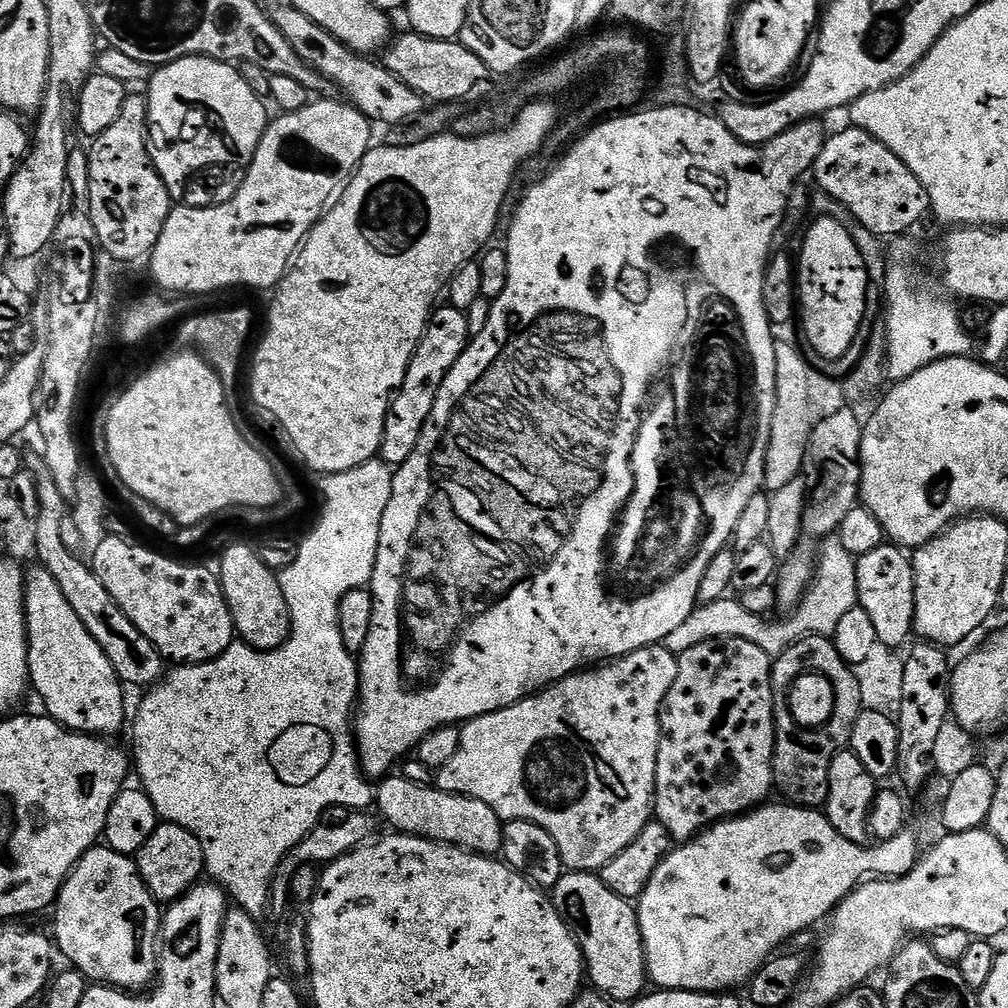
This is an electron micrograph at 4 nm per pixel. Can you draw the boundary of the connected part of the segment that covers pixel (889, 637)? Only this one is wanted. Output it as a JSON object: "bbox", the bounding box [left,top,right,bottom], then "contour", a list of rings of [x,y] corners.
{"bbox":[856,542,914,649],"contour":[[[885,542],[878,550],[862,554],[856,561],[856,599],[874,621],[876,643],[903,649],[909,643],[908,635],[914,632],[914,570],[909,553]]]}

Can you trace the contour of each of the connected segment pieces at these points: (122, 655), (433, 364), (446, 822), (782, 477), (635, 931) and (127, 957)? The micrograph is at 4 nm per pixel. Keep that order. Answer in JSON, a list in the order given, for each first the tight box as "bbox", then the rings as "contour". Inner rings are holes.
[{"bbox":[26,454,166,688],"contour":[[[36,454],[36,456],[29,455],[26,460],[27,471],[31,472],[36,478],[36,485],[38,486],[38,502],[40,509],[35,519],[36,524],[36,555],[37,561],[41,567],[47,569],[49,574],[58,582],[59,589],[62,594],[65,594],[66,600],[71,606],[71,609],[81,618],[82,624],[86,626],[91,636],[100,646],[102,646],[103,653],[110,659],[110,664],[114,666],[115,672],[118,674],[121,683],[131,686],[142,686],[141,688],[149,687],[157,683],[165,673],[166,662],[160,652],[153,643],[150,642],[144,634],[142,634],[137,627],[133,626],[128,618],[121,612],[121,608],[114,598],[110,596],[110,592],[106,590],[102,582],[93,574],[91,567],[84,561],[84,563],[66,546],[66,542],[62,536],[64,528],[64,520],[66,524],[66,517],[70,512],[69,501],[62,498],[62,494],[58,491],[58,485],[55,484],[54,478],[50,478],[50,470],[46,466],[43,455]]]},{"bbox":[378,306,469,465],"contour":[[[440,306],[433,311],[432,317],[428,320],[428,329],[424,331],[420,345],[412,355],[400,391],[392,397],[392,405],[388,408],[378,453],[379,459],[385,464],[402,465],[406,458],[410,458],[410,454],[414,454],[414,446],[418,446],[418,438],[430,418],[430,410],[434,410],[438,390],[454,362],[458,362],[458,358],[467,348],[469,339],[468,318],[465,313],[451,306]]]},{"bbox":[374,774,504,857],"contour":[[[389,774],[379,781],[374,792],[374,804],[384,815],[389,829],[406,836],[425,836],[442,844],[454,844],[482,856],[495,857],[502,846],[504,824],[486,802],[478,802],[456,792],[443,792],[441,788],[410,782],[403,774]]]},{"bbox":[764,341,813,493],"contour":[[[791,341],[775,344],[777,355],[777,385],[775,386],[775,408],[771,418],[771,438],[767,458],[764,461],[764,488],[773,493],[785,491],[804,467],[809,438],[813,429],[811,406],[808,402],[807,381],[811,372]]]},{"bbox":[554,871,650,1002],"contour":[[[565,871],[555,886],[554,903],[557,910],[566,917],[576,934],[576,941],[580,943],[586,976],[590,984],[592,980],[591,987],[613,1001],[632,1002],[645,995],[650,977],[648,962],[644,958],[640,917],[633,901],[614,894],[610,886],[602,883],[599,875]]]},{"bbox":[55,846,162,990],"contour":[[[107,846],[91,848],[64,879],[64,885],[56,895],[55,912],[55,947],[59,955],[61,952],[69,960],[67,963],[79,971],[88,982],[93,985],[106,984],[110,988],[144,990],[157,979],[162,908],[144,885],[144,879],[140,877],[133,857],[118,854]]]}]

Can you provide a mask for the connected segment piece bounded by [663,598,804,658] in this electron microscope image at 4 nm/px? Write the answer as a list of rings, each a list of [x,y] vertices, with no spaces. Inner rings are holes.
[[[725,598],[715,600],[709,604],[697,606],[690,614],[690,618],[686,618],[686,622],[682,622],[674,630],[674,634],[670,634],[664,639],[663,647],[679,654],[690,650],[690,646],[698,646],[702,642],[721,640],[722,638],[742,638],[746,642],[754,642],[754,646],[762,649],[767,656],[775,658],[781,656],[788,647],[804,636],[804,624],[794,622],[790,618],[772,620],[769,624],[766,621],[768,620],[763,615],[750,613],[746,610],[740,604],[739,599]]]

